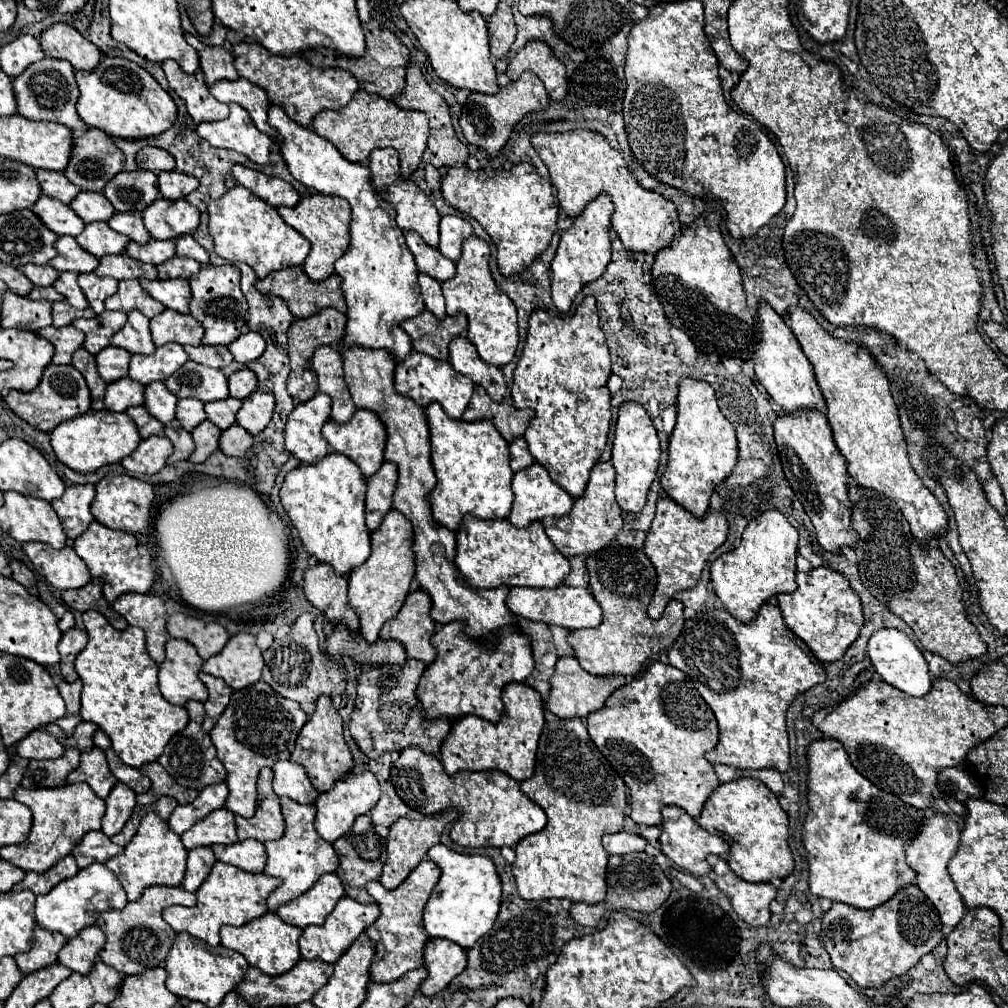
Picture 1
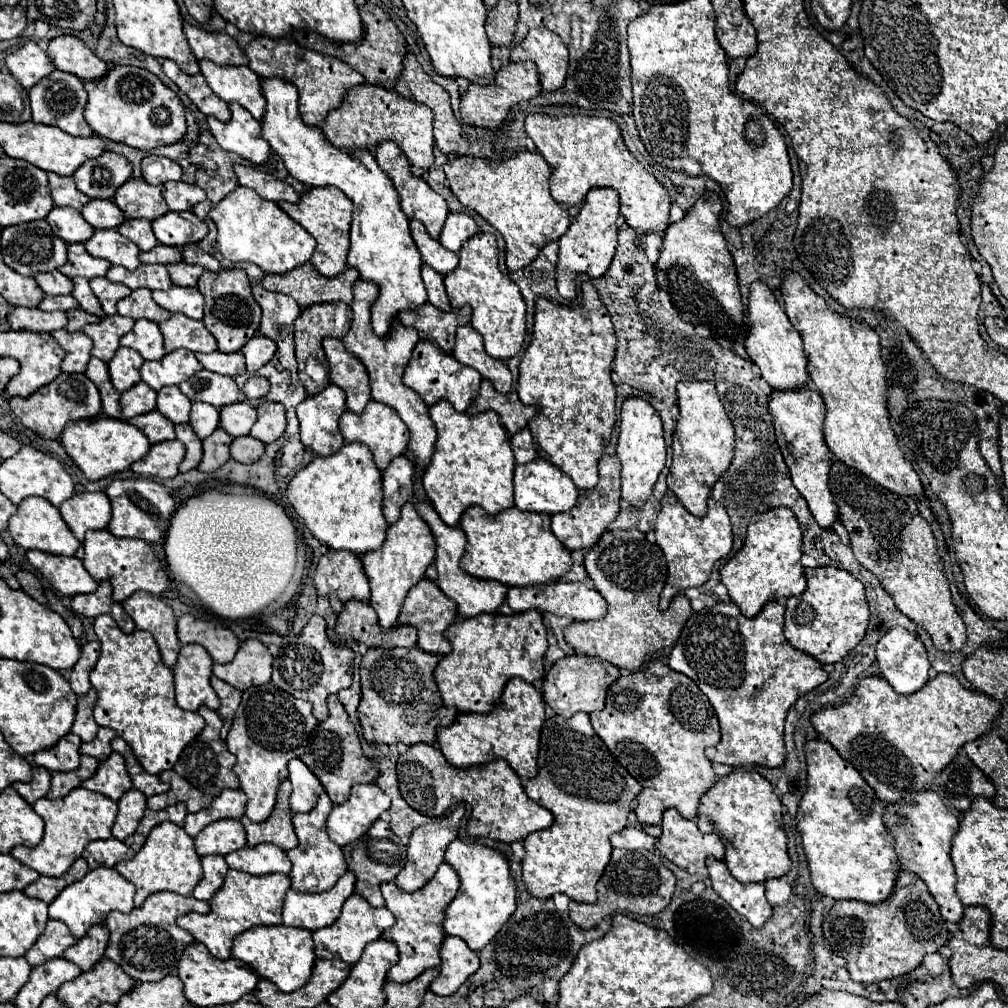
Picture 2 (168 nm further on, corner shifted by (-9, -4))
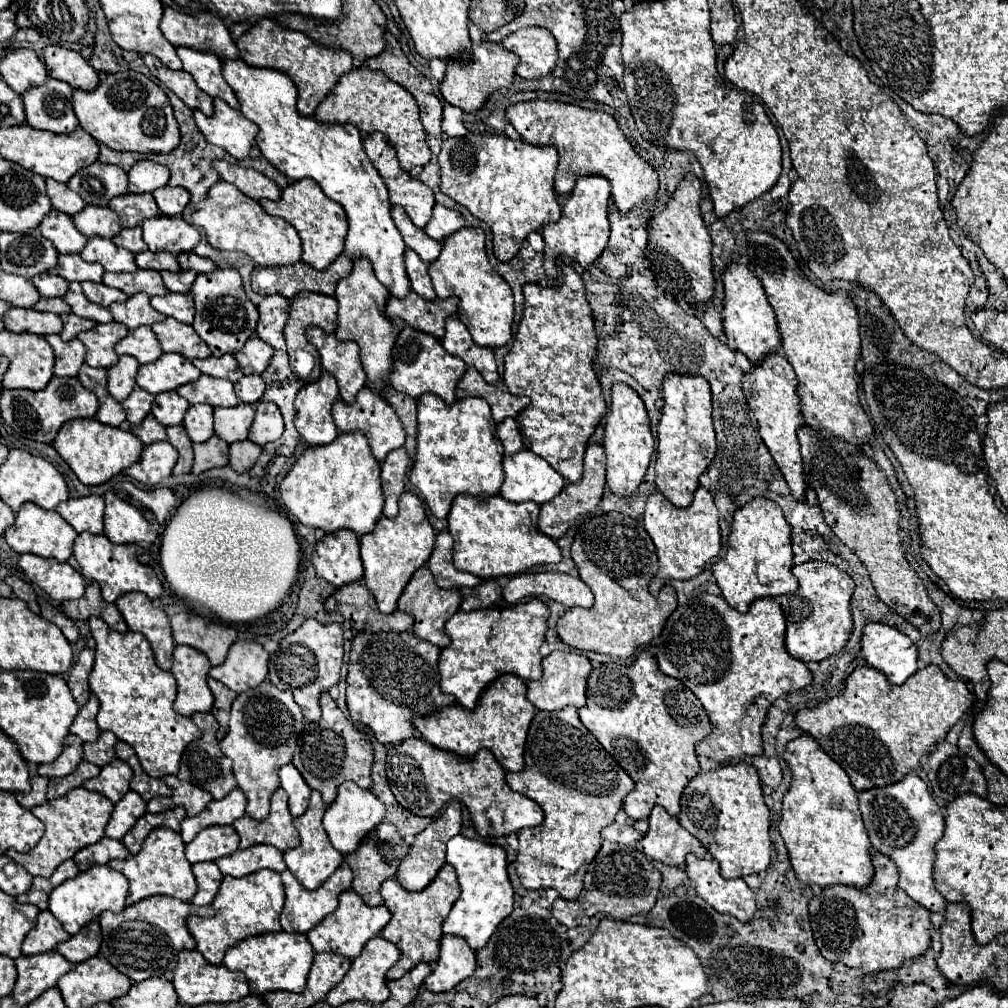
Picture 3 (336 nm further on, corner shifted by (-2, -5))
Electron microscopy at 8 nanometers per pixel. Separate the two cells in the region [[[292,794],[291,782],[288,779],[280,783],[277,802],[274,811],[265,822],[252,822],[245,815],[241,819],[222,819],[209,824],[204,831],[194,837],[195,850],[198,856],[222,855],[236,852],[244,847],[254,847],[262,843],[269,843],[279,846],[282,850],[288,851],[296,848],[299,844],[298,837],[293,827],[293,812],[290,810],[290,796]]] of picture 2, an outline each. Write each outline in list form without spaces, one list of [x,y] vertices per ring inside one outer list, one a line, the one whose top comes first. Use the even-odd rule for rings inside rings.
[[[286,779],[280,783],[274,811],[265,822],[252,822],[245,815],[240,819],[246,830],[247,847],[269,843],[288,851],[298,846],[292,822],[293,812],[290,810],[291,794],[291,782]]]
[[[222,819],[209,824],[194,837],[198,856],[222,855],[247,847],[247,835],[240,819]]]

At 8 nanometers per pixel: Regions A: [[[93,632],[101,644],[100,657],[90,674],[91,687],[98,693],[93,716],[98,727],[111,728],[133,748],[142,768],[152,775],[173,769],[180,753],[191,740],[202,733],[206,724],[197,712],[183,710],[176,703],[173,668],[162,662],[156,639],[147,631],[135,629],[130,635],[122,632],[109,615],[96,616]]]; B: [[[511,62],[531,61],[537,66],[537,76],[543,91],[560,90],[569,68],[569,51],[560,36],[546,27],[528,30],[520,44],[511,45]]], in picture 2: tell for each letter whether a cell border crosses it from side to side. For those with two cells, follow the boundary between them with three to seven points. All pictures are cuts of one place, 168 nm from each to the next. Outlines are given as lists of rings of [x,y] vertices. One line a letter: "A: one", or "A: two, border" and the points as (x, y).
A: one
B: one

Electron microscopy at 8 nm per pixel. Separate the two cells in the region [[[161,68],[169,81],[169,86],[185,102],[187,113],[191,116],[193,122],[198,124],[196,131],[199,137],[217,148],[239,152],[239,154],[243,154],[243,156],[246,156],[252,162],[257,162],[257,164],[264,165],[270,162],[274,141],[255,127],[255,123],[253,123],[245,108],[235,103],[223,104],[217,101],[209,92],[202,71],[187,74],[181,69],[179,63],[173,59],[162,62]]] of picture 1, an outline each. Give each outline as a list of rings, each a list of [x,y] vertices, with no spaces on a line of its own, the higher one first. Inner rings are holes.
[[[173,59],[162,62],[161,68],[169,81],[169,86],[185,102],[187,113],[195,124],[223,120],[229,116],[228,104],[223,104],[212,96],[202,71],[187,74]]]
[[[235,103],[228,106],[230,113],[227,118],[197,126],[199,137],[217,148],[239,152],[257,164],[268,164],[274,146],[272,138],[255,127],[245,108]]]

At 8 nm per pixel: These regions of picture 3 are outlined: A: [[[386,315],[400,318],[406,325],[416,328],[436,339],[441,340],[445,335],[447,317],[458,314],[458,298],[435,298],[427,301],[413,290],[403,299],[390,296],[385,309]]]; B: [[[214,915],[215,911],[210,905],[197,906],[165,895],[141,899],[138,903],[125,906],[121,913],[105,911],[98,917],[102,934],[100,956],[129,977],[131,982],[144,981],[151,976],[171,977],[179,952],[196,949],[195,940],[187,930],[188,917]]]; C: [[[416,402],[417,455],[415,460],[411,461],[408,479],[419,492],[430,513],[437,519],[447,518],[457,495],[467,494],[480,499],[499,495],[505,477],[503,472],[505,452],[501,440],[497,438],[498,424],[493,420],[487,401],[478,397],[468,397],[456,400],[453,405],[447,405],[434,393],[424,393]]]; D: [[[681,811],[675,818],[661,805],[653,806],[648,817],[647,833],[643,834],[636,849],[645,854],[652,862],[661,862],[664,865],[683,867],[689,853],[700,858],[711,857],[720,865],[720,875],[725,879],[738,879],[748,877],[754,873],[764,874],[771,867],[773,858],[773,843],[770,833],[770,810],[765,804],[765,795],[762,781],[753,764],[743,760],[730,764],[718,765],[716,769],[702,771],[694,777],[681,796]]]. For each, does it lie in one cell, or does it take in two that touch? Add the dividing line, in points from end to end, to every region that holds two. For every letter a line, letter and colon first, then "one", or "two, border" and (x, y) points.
A: one
B: one
C: one
D: two, border (677, 818), (678, 822), (699, 841), (708, 854)

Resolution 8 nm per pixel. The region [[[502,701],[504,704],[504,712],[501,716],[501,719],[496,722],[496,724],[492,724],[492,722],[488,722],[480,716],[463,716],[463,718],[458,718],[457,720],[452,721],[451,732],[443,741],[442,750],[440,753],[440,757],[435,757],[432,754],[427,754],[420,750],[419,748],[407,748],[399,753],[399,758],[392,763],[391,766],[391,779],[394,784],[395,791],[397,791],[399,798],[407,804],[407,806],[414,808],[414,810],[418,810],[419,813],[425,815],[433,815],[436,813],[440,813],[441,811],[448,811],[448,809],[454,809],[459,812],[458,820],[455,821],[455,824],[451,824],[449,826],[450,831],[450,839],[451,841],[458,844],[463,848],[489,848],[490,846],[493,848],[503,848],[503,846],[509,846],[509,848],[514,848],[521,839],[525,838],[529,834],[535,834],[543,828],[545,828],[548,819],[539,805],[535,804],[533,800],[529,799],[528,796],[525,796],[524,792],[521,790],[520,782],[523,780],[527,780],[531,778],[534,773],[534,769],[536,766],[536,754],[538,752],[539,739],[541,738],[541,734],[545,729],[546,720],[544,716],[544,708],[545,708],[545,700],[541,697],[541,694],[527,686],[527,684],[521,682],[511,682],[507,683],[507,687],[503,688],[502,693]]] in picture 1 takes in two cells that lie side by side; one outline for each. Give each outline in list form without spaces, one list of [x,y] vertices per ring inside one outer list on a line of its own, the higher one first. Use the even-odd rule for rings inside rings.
[[[511,682],[503,688],[502,701],[504,712],[496,724],[474,715],[452,721],[451,732],[443,741],[439,757],[447,775],[454,776],[461,771],[499,770],[519,783],[533,776],[539,739],[546,723],[543,717],[545,700],[527,684]]]
[[[416,747],[407,748],[399,753],[399,758],[391,766],[391,779],[399,798],[421,814],[433,815],[448,811],[448,809],[458,811],[458,820],[449,826],[450,839],[463,848],[489,848],[490,846],[499,849],[503,846],[514,848],[525,836],[543,830],[548,822],[543,808],[525,796],[520,783],[504,772],[499,770],[461,771],[454,776],[449,776],[445,773],[442,761],[438,757]]]

